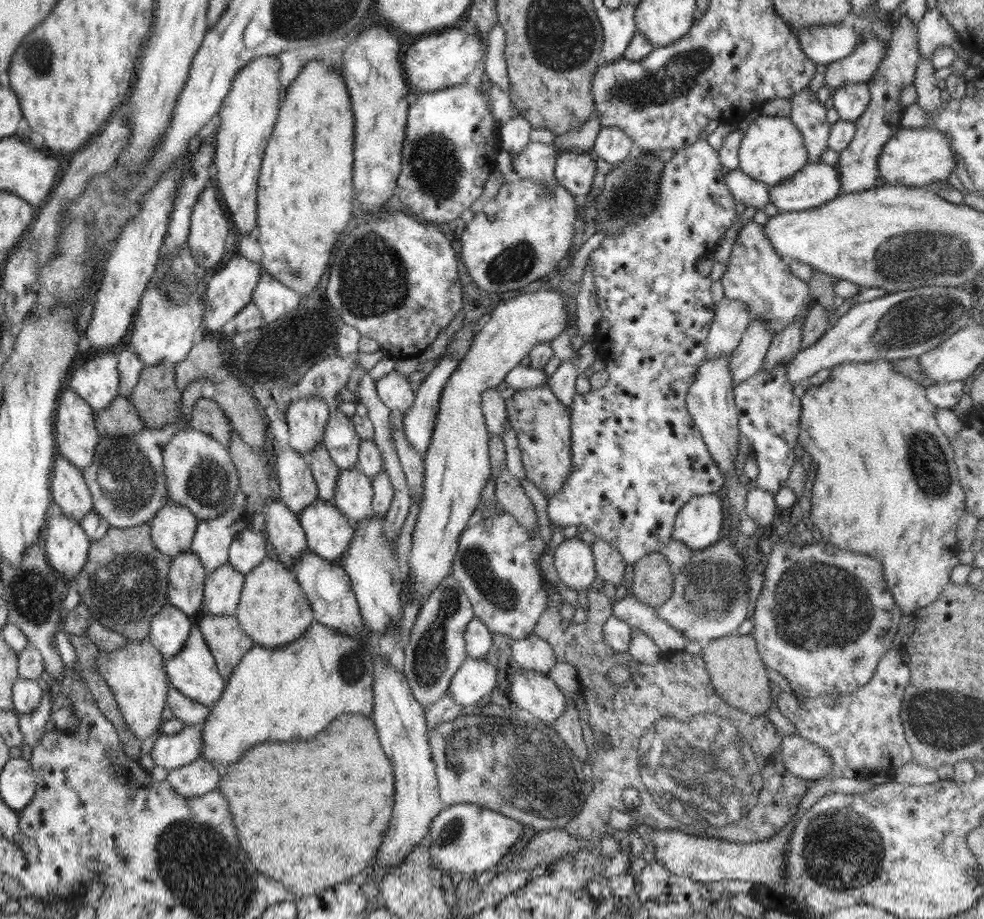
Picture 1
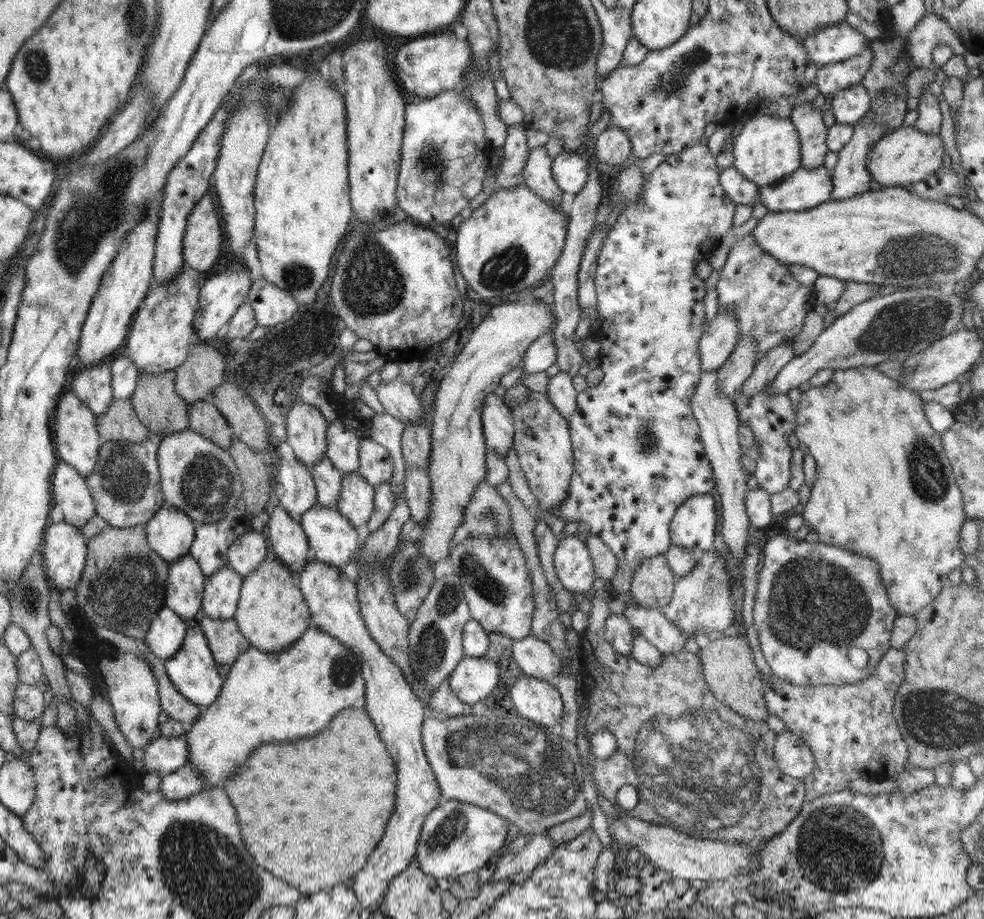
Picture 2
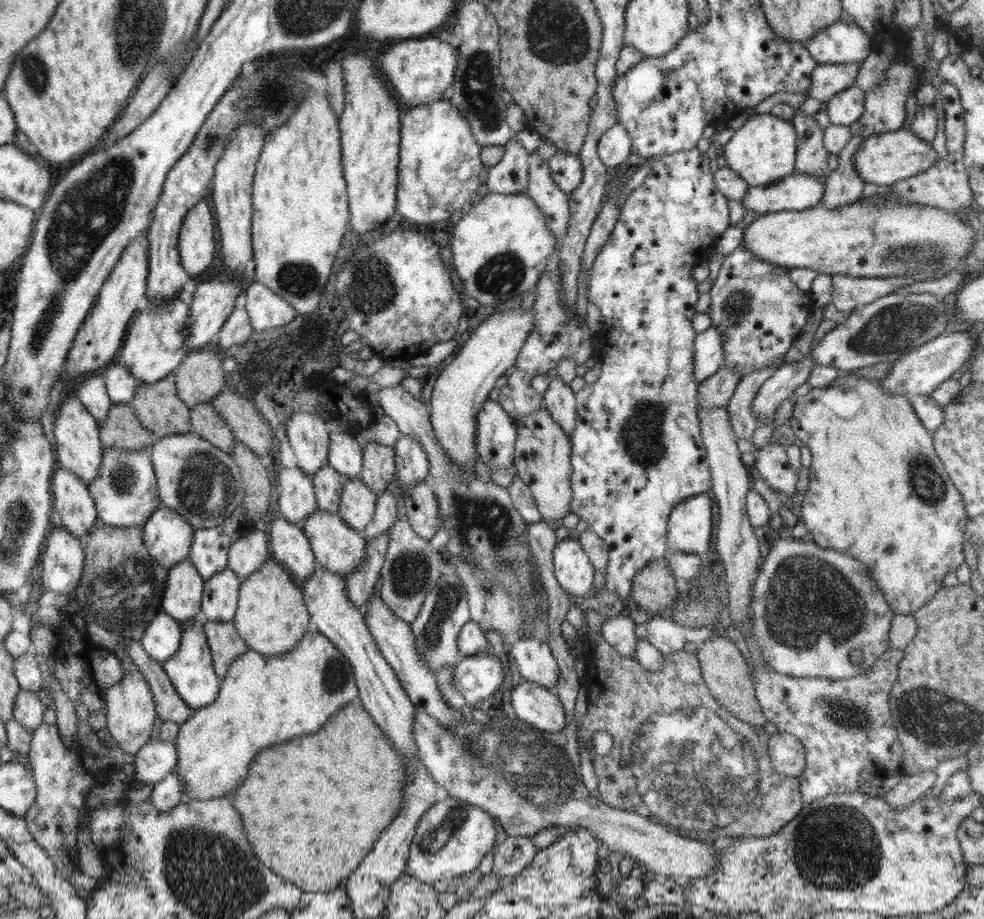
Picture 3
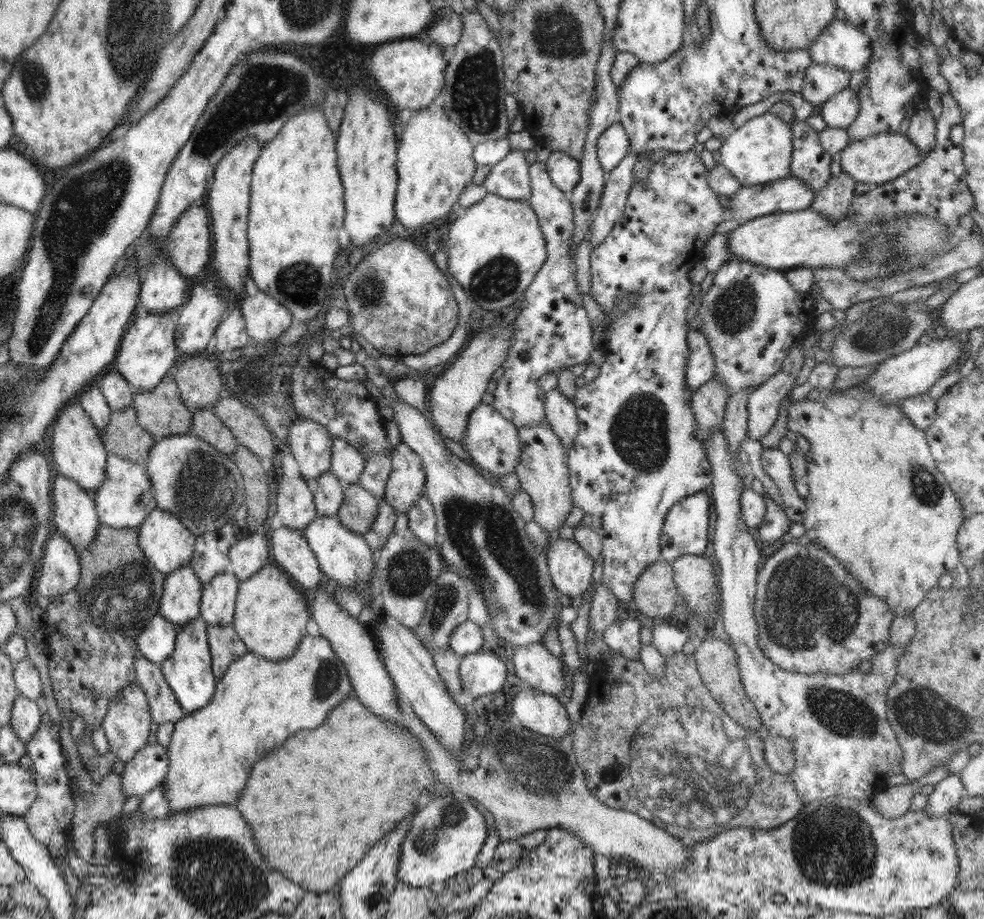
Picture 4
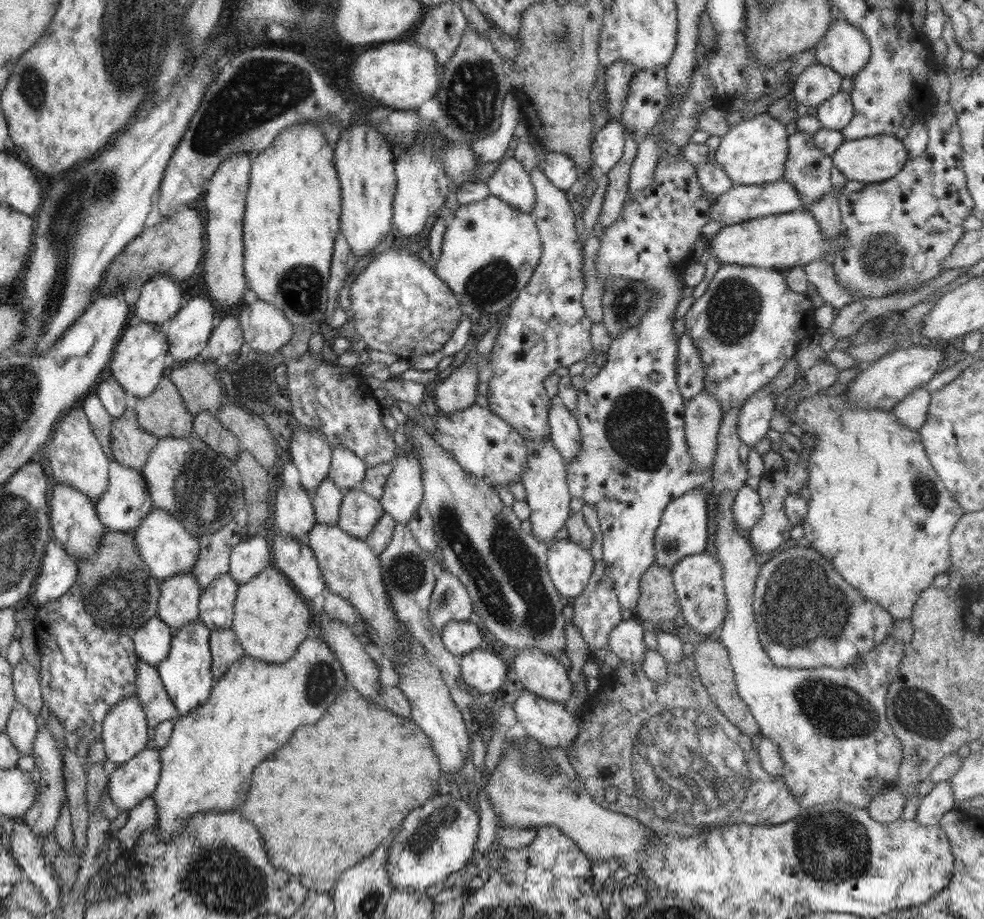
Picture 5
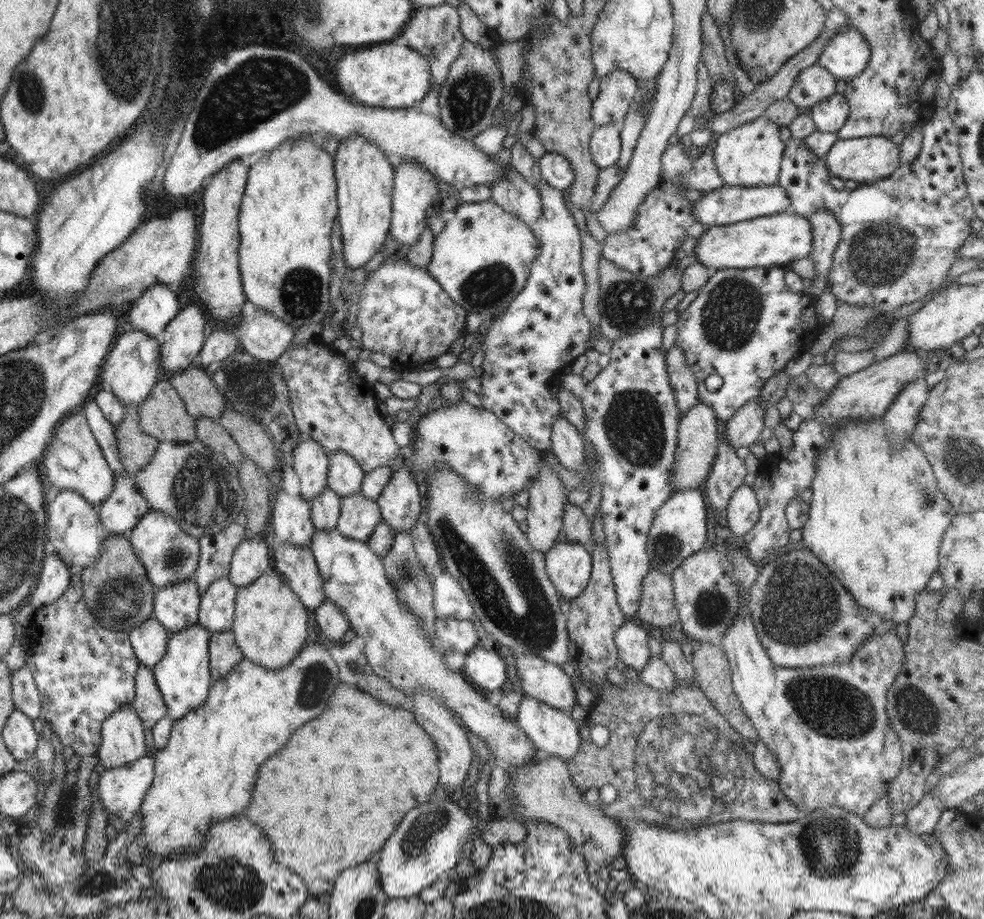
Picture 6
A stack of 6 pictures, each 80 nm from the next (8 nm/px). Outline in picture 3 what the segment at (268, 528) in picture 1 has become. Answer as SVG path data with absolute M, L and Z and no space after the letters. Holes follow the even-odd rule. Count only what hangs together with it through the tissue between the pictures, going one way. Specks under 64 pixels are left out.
M273 517L270 528L270 548L275 560L288 573L308 581L318 566L302 525L276 518Z

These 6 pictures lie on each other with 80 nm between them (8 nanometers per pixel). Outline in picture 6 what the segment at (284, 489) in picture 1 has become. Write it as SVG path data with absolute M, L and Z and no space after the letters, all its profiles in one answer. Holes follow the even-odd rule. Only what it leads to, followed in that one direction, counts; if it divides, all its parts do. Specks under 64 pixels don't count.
M283 489L274 500L272 528L276 544L308 547L315 533L311 519L310 502L301 495L291 496Z

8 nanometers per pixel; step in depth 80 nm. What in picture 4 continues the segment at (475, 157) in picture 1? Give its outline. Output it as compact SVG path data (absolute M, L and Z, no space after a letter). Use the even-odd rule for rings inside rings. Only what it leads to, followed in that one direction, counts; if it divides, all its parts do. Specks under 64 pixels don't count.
M428 108L416 111L400 137L400 144L397 148L397 191L395 194L395 219L408 230L418 230L420 226L446 216L452 205L458 202L458 196L467 184L472 183L477 165L472 158L473 146L464 131L452 123L446 115L445 108L438 108L434 113Z

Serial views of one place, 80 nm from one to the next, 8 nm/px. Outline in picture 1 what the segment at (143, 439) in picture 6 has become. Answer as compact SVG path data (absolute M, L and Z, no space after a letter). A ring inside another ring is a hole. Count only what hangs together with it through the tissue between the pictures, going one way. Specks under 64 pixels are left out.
M121 395L106 408L95 412L95 427L101 437L134 435L145 428L136 407Z

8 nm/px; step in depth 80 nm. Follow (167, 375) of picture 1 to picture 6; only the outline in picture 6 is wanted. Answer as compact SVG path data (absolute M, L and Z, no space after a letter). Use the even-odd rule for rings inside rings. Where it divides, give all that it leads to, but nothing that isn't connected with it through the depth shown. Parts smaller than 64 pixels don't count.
M161 378L138 409L141 429L159 441L184 443L197 439L196 419L187 413L169 380Z

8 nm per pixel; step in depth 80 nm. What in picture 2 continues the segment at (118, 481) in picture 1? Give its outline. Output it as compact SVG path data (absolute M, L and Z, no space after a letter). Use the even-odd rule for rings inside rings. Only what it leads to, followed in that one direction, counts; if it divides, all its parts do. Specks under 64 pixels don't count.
M153 434L144 442L102 442L97 466L85 477L95 502L95 514L108 525L118 528L145 525L162 506L166 505L162 492L157 448L164 436Z

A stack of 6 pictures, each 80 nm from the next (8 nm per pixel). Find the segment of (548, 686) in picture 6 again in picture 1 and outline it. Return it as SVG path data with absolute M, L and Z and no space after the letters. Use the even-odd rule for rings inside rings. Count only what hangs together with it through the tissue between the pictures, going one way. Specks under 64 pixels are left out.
M532 633L526 638L514 639L511 650L512 659L521 668L535 670L542 674L549 674L554 664L557 663L550 644L535 633Z

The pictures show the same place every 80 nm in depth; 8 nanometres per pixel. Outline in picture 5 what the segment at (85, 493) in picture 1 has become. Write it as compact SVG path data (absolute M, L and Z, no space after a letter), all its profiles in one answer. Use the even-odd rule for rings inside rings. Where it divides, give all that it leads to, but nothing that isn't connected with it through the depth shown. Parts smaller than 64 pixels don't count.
M58 482L53 486L49 512L49 523L54 535L53 538L62 545L62 548L70 556L73 556L76 560L86 560L94 556L108 528L100 522L96 504L93 501L73 486Z

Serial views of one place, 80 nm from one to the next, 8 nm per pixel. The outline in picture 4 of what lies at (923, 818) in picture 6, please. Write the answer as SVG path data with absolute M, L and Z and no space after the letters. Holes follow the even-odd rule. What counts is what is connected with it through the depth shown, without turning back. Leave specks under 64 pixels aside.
M949 774L944 780L935 784L934 791L927 799L925 811L929 816L944 816L954 810L962 795L966 794L959 775Z

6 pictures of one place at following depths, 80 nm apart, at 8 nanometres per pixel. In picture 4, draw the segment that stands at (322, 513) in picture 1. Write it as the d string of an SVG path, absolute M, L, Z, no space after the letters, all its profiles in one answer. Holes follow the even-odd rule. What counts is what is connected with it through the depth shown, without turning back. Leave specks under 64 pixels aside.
M317 516L304 530L308 546L314 551L320 570L340 588L354 589L364 587L370 581L375 566L373 550L368 546L363 535L352 532L344 526L338 517Z

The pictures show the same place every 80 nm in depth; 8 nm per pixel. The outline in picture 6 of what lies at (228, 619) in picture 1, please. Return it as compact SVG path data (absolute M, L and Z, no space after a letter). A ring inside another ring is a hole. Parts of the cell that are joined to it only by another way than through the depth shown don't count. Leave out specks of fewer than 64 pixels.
M222 631L211 633L209 642L209 667L211 684L230 674L231 670L243 659L242 652L235 642L234 633Z

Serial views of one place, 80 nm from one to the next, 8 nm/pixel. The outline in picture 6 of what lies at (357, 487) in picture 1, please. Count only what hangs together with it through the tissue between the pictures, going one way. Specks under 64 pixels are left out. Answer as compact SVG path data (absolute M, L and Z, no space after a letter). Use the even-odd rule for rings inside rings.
M355 492L341 499L337 529L346 538L366 542L382 517L375 500Z

